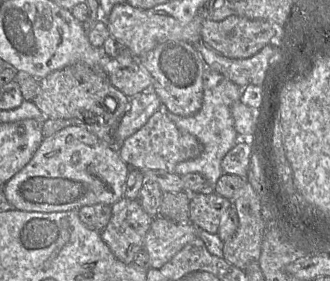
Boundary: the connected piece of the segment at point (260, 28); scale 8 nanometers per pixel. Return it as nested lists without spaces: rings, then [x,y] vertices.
[[[239,16],[223,20],[203,20],[201,40],[218,54],[231,59],[246,59],[258,53],[278,33],[268,21]]]

